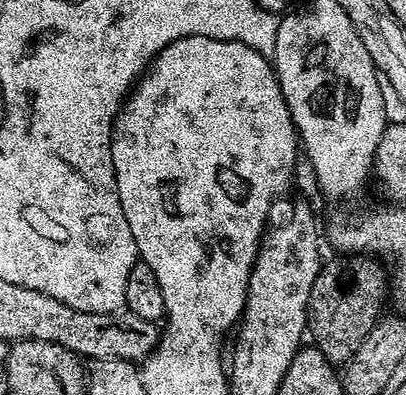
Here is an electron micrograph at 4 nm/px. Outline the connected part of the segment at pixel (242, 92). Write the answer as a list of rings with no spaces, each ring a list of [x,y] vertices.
[[[204,35],[176,39],[159,51],[146,72],[138,78],[132,92],[122,102],[122,108],[114,118],[114,127],[110,131],[110,150],[120,207],[124,207],[124,219],[128,219],[128,227],[132,231],[139,258],[145,265],[152,267],[152,272],[156,274],[156,283],[160,283],[160,295],[164,295],[166,315],[161,336],[166,345],[170,345],[170,353],[178,353],[178,357],[206,357],[206,353],[210,353],[210,345],[214,345],[214,341],[224,341],[226,332],[230,328],[231,332],[241,318],[250,272],[263,232],[268,225],[266,212],[269,211],[274,197],[280,196],[286,188],[291,188],[294,164],[300,154],[298,131],[288,111],[288,103],[282,94],[271,58],[260,55],[260,51],[252,51],[252,47],[239,41],[212,39]]]

